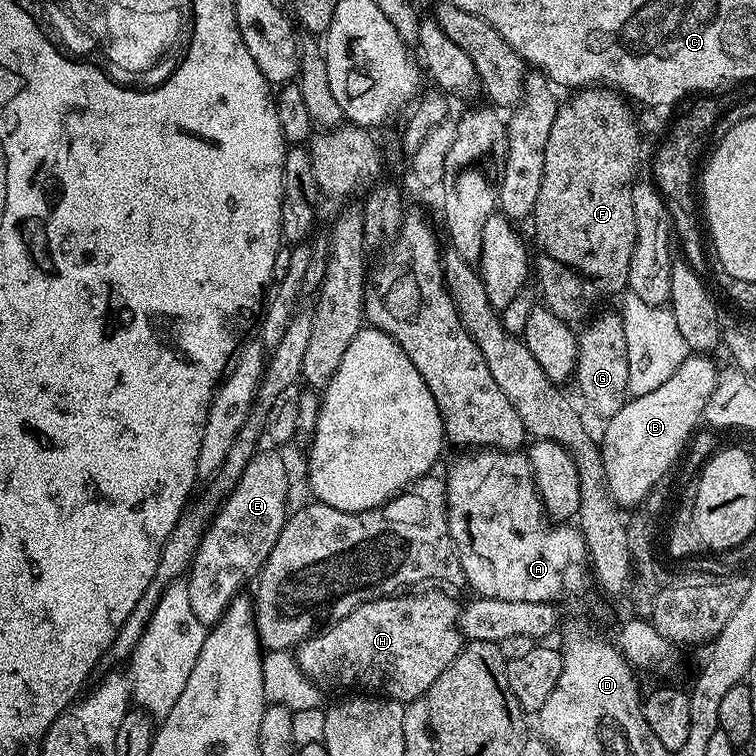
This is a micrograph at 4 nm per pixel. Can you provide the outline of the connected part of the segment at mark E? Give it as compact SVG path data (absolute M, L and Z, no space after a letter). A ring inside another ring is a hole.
M257 451L250 458L246 470L242 470L242 478L234 486L234 490L220 505L220 509L212 518L207 530L204 531L202 542L192 560L192 567L186 573L186 583L190 594L192 612L206 626L211 626L224 616L228 603L241 591L240 588L248 579L255 577L263 568L270 550L274 550L274 542L278 534L282 534L282 526L290 515L288 508L288 468L284 460L276 452Z

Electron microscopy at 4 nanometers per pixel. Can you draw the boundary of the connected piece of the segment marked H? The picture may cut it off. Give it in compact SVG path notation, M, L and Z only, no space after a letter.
M420 590L415 594L386 594L381 600L360 604L346 618L307 637L294 652L301 674L323 690L371 690L373 693L383 694L389 700L401 702L427 697L438 674L442 674L442 670L446 670L446 666L454 662L466 641L460 634L461 601L456 601L448 590L424 591L428 590Z

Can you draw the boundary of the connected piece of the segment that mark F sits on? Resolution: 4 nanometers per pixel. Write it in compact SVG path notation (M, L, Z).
M589 86L569 96L572 97L565 99L556 112L554 126L550 126L542 190L538 190L538 202L530 220L536 223L536 244L540 247L540 257L534 260L534 272L540 275L543 303L558 314L558 318L577 322L595 306L596 300L615 292L623 293L628 288L630 258L636 245L632 185L637 179L636 159L640 156L642 128L638 116L632 113L633 105L615 88Z

